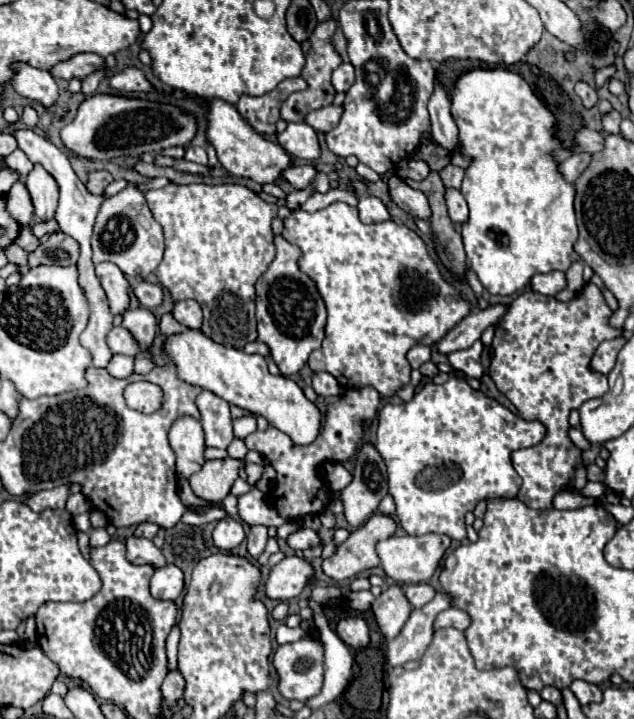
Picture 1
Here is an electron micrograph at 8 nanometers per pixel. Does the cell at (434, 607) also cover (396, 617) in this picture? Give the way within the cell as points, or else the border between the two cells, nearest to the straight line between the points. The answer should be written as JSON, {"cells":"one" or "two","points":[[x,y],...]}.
{"cells":"two","points":[[386,641],[396,638],[400,634],[413,608]]}

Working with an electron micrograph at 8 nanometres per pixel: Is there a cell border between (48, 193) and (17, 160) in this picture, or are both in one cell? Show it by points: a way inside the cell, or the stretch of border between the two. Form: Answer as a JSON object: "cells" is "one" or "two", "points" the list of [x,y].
{"cells":"two","points":[[25,182],[25,178],[28,176],[28,173],[34,168],[35,163]]}

